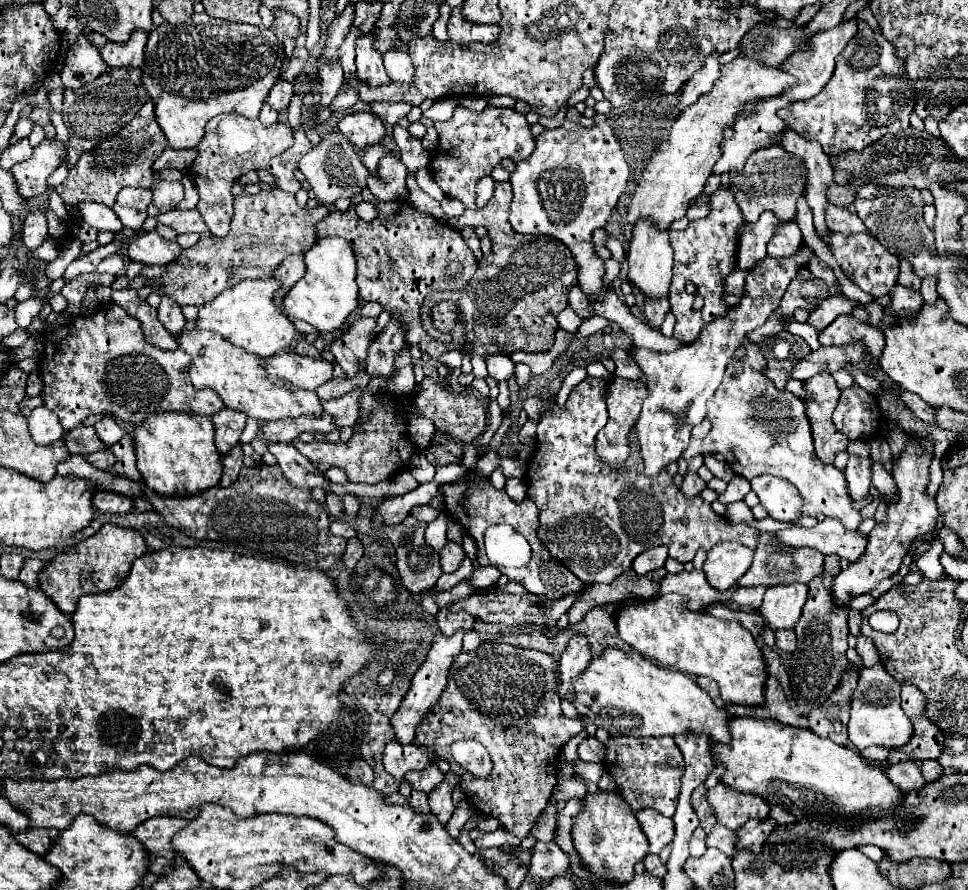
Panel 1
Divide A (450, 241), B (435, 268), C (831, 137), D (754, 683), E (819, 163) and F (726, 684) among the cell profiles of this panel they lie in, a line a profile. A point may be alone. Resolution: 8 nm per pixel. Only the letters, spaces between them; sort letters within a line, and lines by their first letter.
A B
C
D F
E

